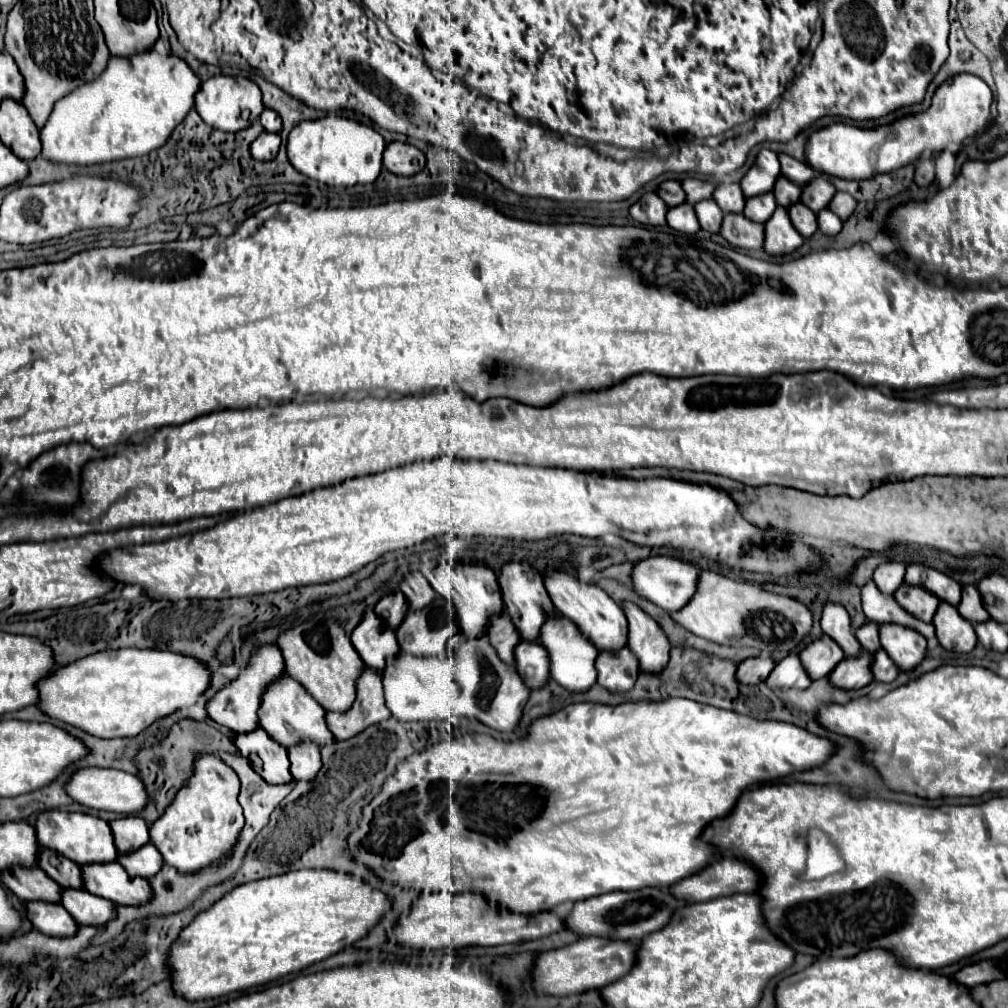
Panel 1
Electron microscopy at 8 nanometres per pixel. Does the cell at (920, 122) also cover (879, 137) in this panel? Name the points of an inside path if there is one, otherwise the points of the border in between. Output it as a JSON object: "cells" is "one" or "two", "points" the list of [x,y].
{"cells":"one","points":[[899,127]]}

